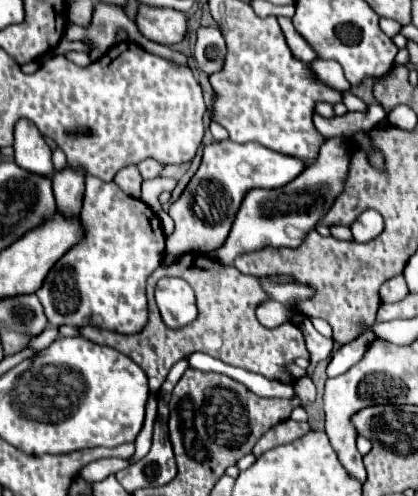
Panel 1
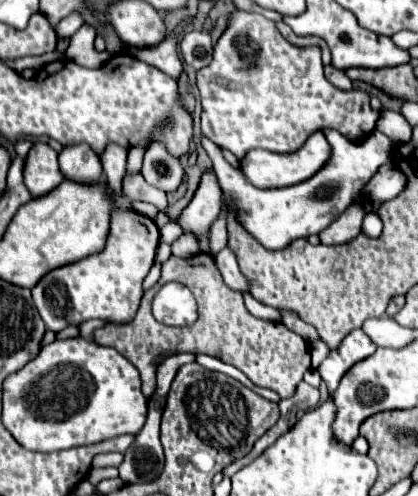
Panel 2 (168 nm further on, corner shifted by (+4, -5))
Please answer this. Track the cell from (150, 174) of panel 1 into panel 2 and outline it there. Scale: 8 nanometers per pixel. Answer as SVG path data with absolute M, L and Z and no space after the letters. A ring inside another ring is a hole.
M152 142L148 146L142 164L142 176L148 184L164 192L176 192L184 180L184 172L180 158L170 154L162 142Z

